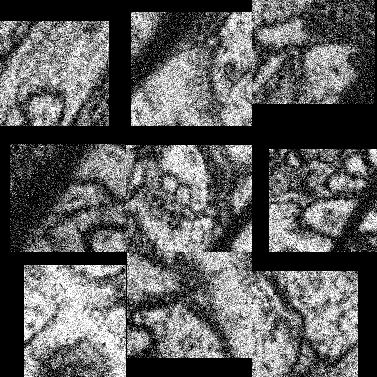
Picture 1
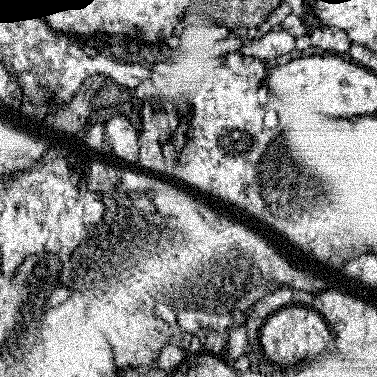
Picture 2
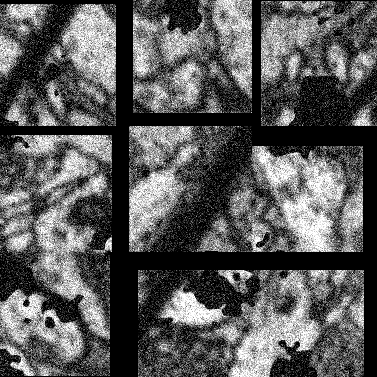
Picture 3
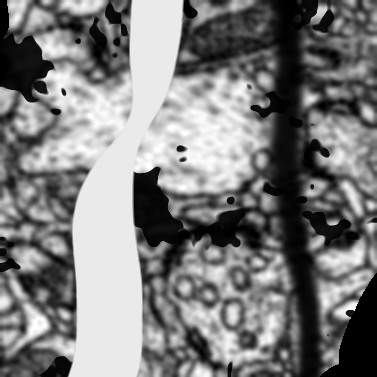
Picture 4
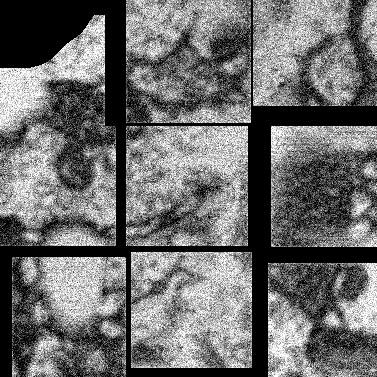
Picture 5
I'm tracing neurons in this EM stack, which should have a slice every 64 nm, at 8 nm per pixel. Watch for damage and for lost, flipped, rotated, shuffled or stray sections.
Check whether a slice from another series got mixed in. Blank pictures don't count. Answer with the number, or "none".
4

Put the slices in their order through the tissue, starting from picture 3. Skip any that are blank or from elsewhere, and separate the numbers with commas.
3, 1, 2, 5

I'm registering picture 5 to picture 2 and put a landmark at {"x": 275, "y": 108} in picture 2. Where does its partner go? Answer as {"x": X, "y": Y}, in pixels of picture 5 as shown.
{"x": 36, "y": 141}

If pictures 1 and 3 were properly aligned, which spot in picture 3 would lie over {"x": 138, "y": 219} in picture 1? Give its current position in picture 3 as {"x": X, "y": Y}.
{"x": 358, "y": 333}

